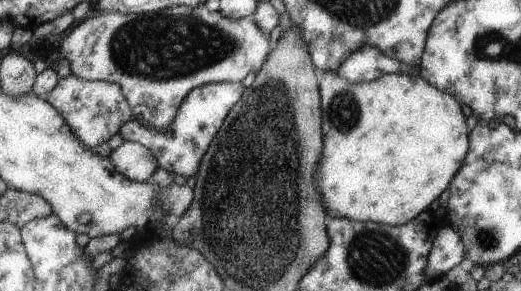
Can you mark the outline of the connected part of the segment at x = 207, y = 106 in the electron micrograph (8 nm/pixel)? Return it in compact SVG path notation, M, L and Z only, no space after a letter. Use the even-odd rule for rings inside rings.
M219 82L205 84L195 88L190 95L182 101L178 109L178 115L174 117L173 124L163 134L154 133L142 122L130 121L129 124L122 125L121 137L126 142L139 142L141 145L154 151L154 156L158 160L159 168L169 171L172 175L181 177L193 177L199 171L202 157L207 151L207 147L213 143L214 137L221 131L230 109L242 99L245 89L241 82Z

